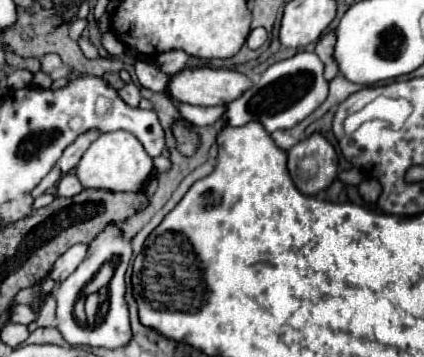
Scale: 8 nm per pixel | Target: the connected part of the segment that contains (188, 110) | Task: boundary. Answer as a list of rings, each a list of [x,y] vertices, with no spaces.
[[[169,96],[169,98],[175,104],[175,108],[181,112],[181,116],[185,120],[189,120],[191,124],[195,124],[195,126],[215,124],[219,114],[223,114],[223,110],[225,110],[225,106],[191,106],[191,104],[175,100],[173,96]]]

